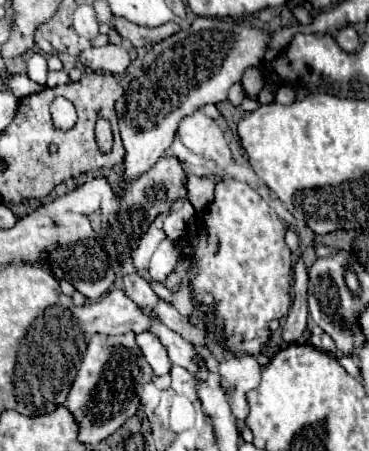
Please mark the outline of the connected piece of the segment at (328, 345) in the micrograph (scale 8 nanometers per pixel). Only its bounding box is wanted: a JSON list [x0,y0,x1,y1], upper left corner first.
[308,333,337,354]

